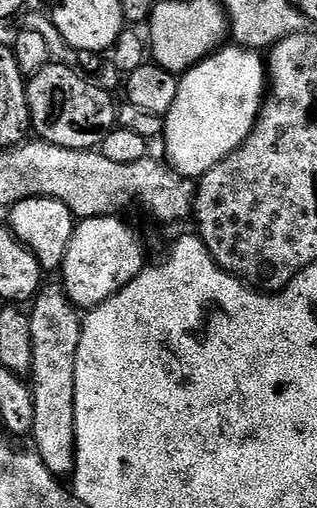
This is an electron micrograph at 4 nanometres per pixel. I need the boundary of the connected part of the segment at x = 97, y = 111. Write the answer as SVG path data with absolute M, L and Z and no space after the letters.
M47 63L26 82L30 129L56 147L94 149L101 146L104 134L116 125L116 101L112 93L97 83L89 85L76 70L54 64Z

